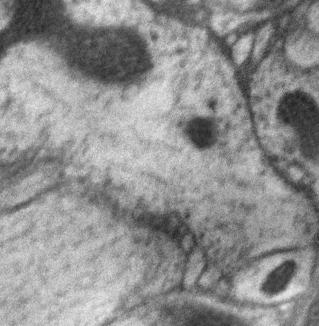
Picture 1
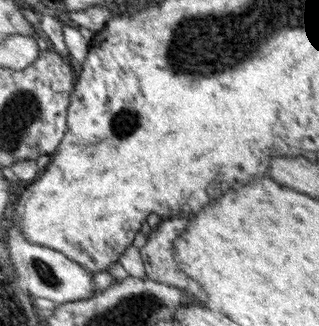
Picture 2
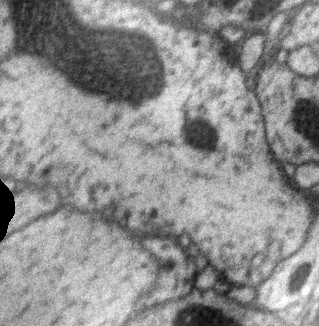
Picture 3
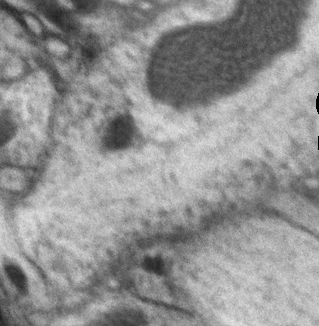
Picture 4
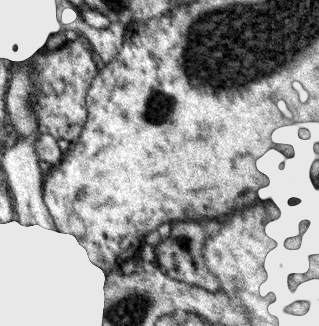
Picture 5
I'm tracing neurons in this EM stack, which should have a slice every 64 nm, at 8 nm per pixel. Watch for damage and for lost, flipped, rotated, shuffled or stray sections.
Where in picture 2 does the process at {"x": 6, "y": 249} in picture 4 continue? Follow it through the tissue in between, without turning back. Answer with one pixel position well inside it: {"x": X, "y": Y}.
{"x": 48, "y": 274}

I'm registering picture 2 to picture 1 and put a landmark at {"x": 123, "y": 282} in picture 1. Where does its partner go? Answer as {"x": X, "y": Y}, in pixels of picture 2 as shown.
{"x": 201, "y": 272}

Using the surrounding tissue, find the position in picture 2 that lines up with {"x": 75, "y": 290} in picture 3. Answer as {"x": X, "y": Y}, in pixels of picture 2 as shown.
{"x": 269, "y": 268}

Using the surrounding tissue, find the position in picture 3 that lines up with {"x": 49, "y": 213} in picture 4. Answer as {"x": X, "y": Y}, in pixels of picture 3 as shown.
{"x": 265, "y": 212}

